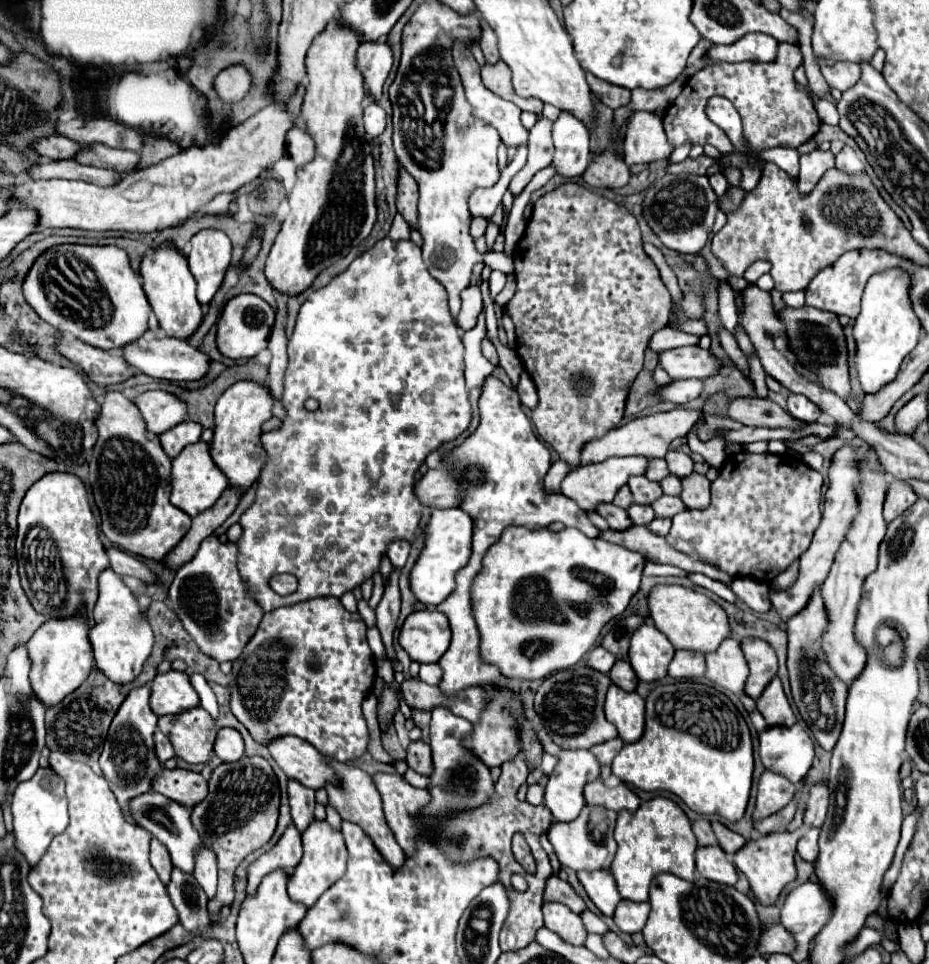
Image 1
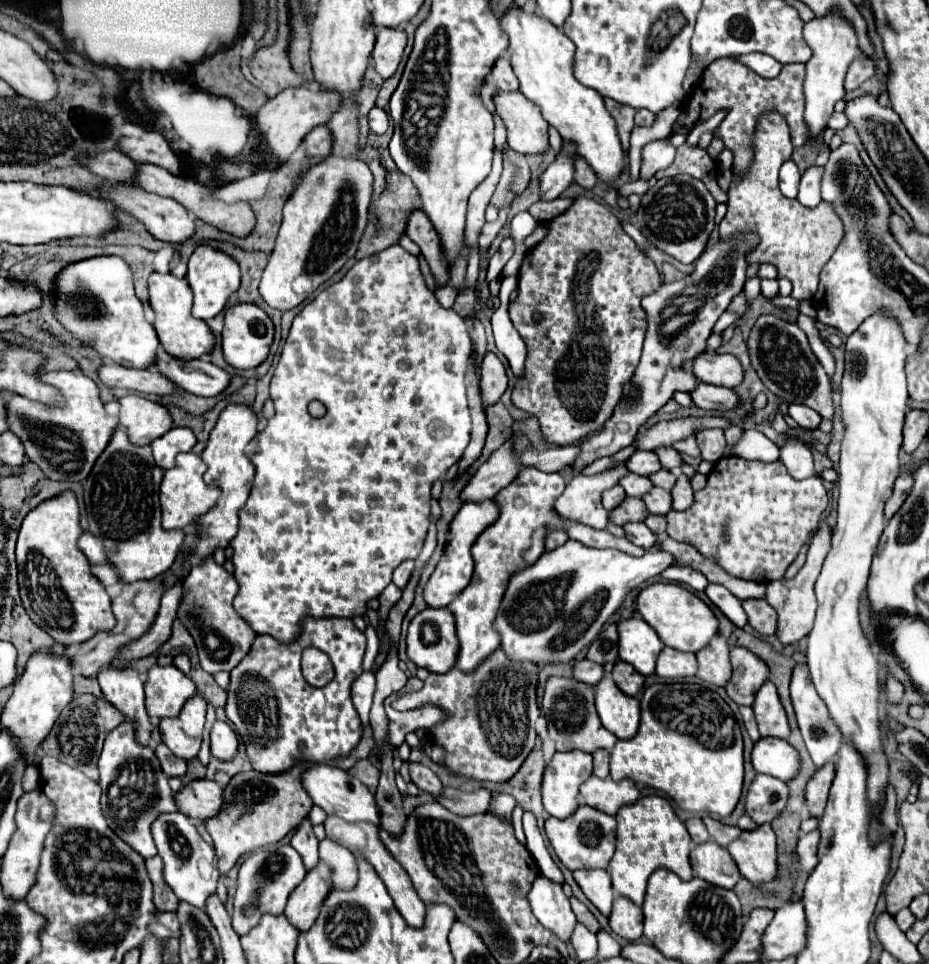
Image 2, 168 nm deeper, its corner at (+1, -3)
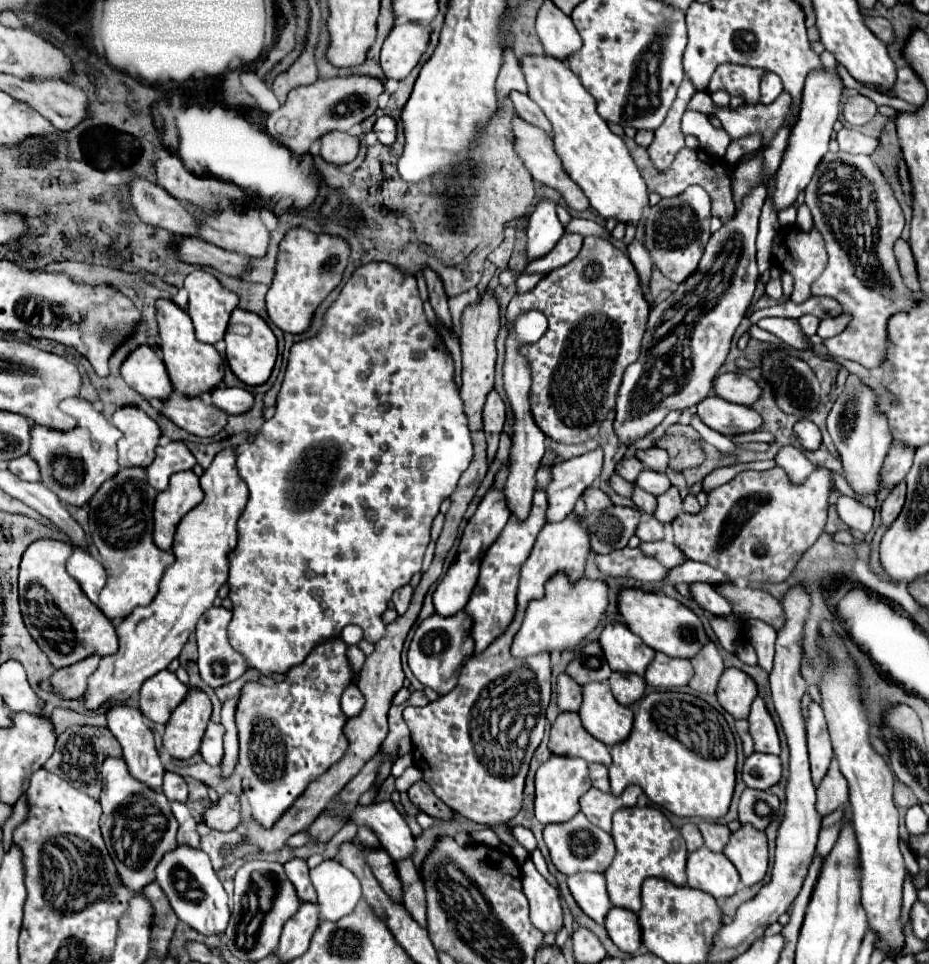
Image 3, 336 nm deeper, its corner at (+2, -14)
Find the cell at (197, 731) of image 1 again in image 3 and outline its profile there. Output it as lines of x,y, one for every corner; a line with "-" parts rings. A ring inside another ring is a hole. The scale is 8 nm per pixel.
189,687
185,699
175,707
165,725
163,745
167,747
169,755
173,755
175,759
193,757
199,751
209,717
211,717
209,697
203,691

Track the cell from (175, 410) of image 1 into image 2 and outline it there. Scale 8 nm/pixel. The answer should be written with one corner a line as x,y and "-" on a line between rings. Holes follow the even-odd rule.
128,394
118,402
120,402
120,424
128,430
132,444
146,446
152,440
164,436
174,424
166,406
142,398
138,394

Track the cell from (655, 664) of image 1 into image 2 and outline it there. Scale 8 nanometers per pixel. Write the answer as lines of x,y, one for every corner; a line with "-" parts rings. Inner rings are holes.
638,616
620,620
618,632
620,632
620,648
618,648
620,658
632,664
642,676
652,676
656,670
658,654
664,648
658,634

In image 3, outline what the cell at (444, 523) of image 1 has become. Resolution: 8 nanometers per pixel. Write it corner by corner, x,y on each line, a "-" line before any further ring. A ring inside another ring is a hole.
489,489
487,495
483,497
483,501
479,503
475,515
469,519
465,531
463,531
463,537
461,537
461,545
459,545
459,555
457,559
453,561
453,565
449,567
449,571
445,573
445,577
441,579
441,583
437,585
435,593
433,593
433,605
435,605
435,611
443,617
449,617
457,611
461,611
471,593
473,593
473,587
477,585
477,577
479,577
479,565
481,565
481,559
485,555
485,551
495,543
495,539
499,537
499,533
503,531
505,523
509,521
509,509
505,507
505,495
501,491
493,491

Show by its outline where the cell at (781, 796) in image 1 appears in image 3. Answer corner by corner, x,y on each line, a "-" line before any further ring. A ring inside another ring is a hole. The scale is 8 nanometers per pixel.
745,789
743,795
741,795
741,799
739,799
739,807
737,807
737,809
739,809
739,821
741,821
741,825
749,823
749,825
753,825
753,827
757,827
757,829
765,829
765,827
773,821
775,813
777,813
777,809
779,809
779,799
777,799
775,795
771,795
771,793
767,793
767,791
-
757,801
765,801
765,803
771,807
771,815
759,817
759,815
755,813
755,803
757,803

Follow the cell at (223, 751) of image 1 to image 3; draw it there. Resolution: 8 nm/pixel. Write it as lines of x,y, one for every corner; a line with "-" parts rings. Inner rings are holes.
209,723
201,741
201,757
205,763
217,767
221,763
221,755
223,755
223,727
217,723

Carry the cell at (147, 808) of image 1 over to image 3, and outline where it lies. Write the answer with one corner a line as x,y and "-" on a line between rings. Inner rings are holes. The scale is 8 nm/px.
177,847
157,865
157,883
167,895
179,921
203,935
219,935
227,929
231,915
227,907
227,893
217,879
207,853
193,847

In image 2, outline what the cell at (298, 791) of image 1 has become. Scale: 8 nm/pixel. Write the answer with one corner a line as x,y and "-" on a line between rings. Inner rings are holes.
308,816
296,828
296,834
292,836
290,844
302,856
306,870
310,870
310,868
314,868
314,864
318,864
318,840
312,832
312,822

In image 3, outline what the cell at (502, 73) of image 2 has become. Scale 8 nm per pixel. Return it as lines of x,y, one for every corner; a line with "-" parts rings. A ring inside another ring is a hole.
513,91
509,97
511,97
511,101
513,101
517,113
521,115
521,119
525,119
525,121
527,121
529,125
533,125
533,127
543,129
547,135
553,137
551,123
549,123
549,119
545,117
545,113
541,111
541,107
539,107
535,101
531,101
527,95
517,93
517,91

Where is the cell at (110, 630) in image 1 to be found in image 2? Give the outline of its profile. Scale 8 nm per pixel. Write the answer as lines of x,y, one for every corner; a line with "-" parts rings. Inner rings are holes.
106,666
96,674
104,698
124,712
126,718
134,720
136,736
140,742
150,740
150,722
144,706
144,682
134,668
114,668

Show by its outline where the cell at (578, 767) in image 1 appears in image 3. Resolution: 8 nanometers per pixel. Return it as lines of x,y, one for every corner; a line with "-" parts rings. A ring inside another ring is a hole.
551,755
539,769
535,777
535,817
543,825
565,823
579,813
579,797
591,789
587,763
577,757

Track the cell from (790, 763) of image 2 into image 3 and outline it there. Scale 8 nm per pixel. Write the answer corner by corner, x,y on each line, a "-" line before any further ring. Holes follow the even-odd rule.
753,753
745,757
741,777
751,789
769,789
781,779
781,761
777,755

